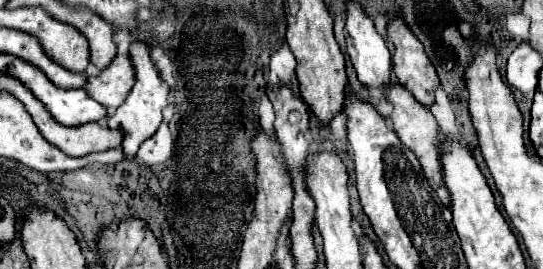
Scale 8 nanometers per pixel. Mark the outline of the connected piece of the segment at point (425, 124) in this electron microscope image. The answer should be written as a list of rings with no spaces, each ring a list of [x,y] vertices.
[[[391,85],[391,87],[387,87],[385,97],[395,105],[395,111],[393,111],[391,117],[389,117],[391,123],[393,123],[395,133],[399,135],[401,143],[403,143],[405,147],[409,147],[409,149],[417,155],[417,159],[421,161],[423,173],[425,173],[425,177],[429,179],[431,187],[437,191],[441,203],[445,203],[447,207],[451,207],[451,195],[449,195],[449,191],[447,191],[447,187],[445,187],[443,173],[441,173],[441,137],[443,137],[443,133],[441,133],[441,129],[439,129],[435,117],[433,117],[431,111],[425,109],[421,103],[415,103],[415,99],[411,99],[411,93],[409,93],[405,87],[401,87],[401,85],[397,85],[397,87]]]

